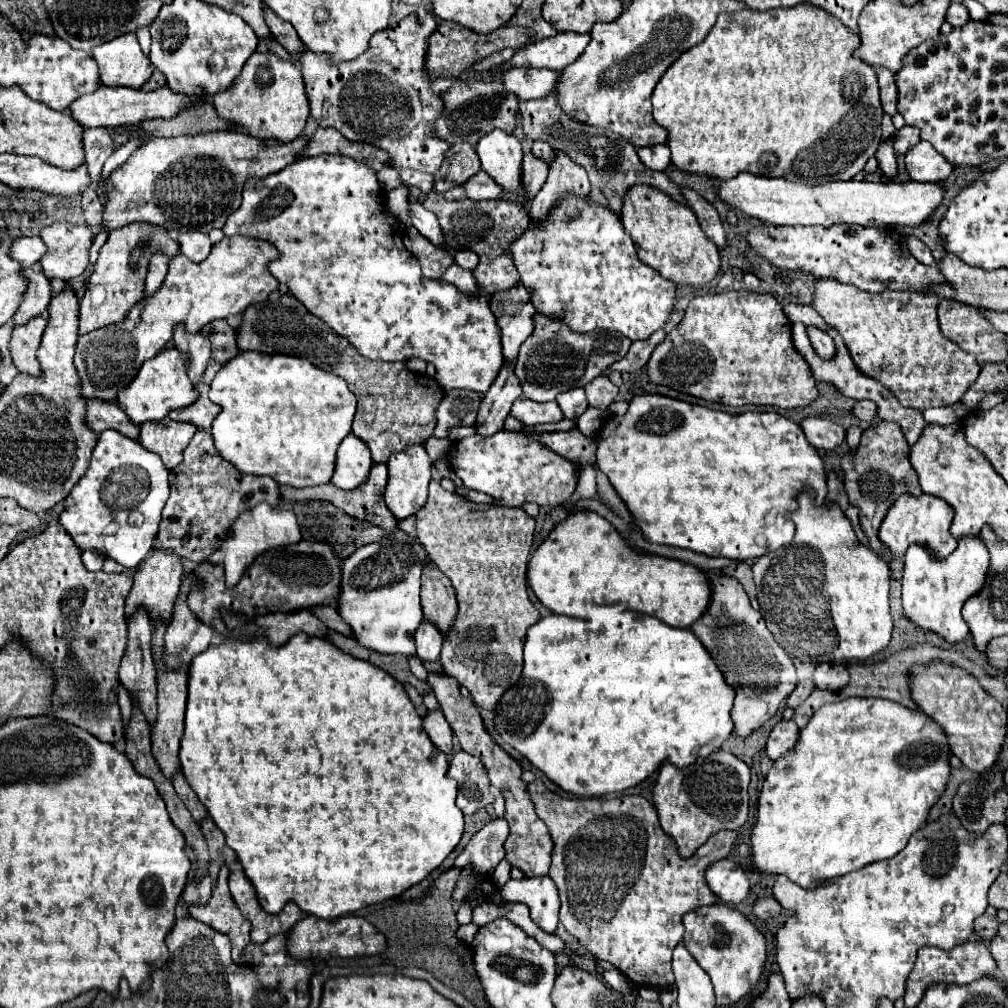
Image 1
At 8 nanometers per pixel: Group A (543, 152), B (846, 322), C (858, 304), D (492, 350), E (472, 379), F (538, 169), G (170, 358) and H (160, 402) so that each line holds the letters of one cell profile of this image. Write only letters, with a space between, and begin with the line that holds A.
A
B C
D E
F
G H

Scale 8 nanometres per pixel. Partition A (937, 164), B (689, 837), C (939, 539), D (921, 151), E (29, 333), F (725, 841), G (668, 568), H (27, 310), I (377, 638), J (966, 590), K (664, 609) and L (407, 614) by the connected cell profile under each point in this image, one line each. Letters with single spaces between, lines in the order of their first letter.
A D
B
C
E
F
G K
H
I L
J

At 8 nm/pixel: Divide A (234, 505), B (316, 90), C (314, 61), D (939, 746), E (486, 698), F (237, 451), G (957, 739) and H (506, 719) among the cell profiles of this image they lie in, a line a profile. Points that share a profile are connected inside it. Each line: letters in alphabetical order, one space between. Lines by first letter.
A
B C
D
E
F
G
H

